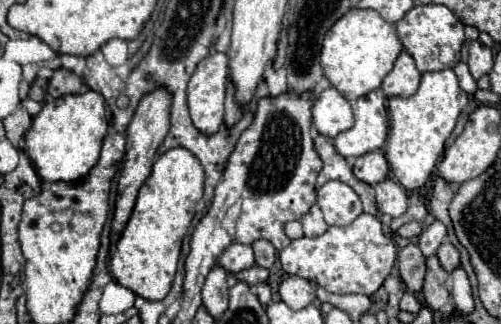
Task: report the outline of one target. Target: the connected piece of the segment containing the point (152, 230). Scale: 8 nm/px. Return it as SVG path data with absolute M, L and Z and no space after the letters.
M174 148L158 156L150 178L144 182L144 186L138 192L134 212L118 240L116 252L110 256L108 262L108 270L120 286L132 290L136 296L144 300L162 300L170 292L178 268L182 238L188 232L188 226L196 214L196 204L202 198L202 194L204 194L204 168L198 162L198 158L194 158L186 148Z

